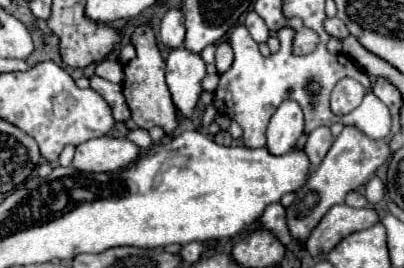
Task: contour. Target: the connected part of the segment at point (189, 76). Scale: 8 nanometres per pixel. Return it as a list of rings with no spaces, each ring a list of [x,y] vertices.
[[[174,48],[166,60],[166,84],[172,94],[172,102],[182,116],[190,116],[198,96],[202,94],[202,78],[206,76],[206,64],[200,54],[188,48]]]

